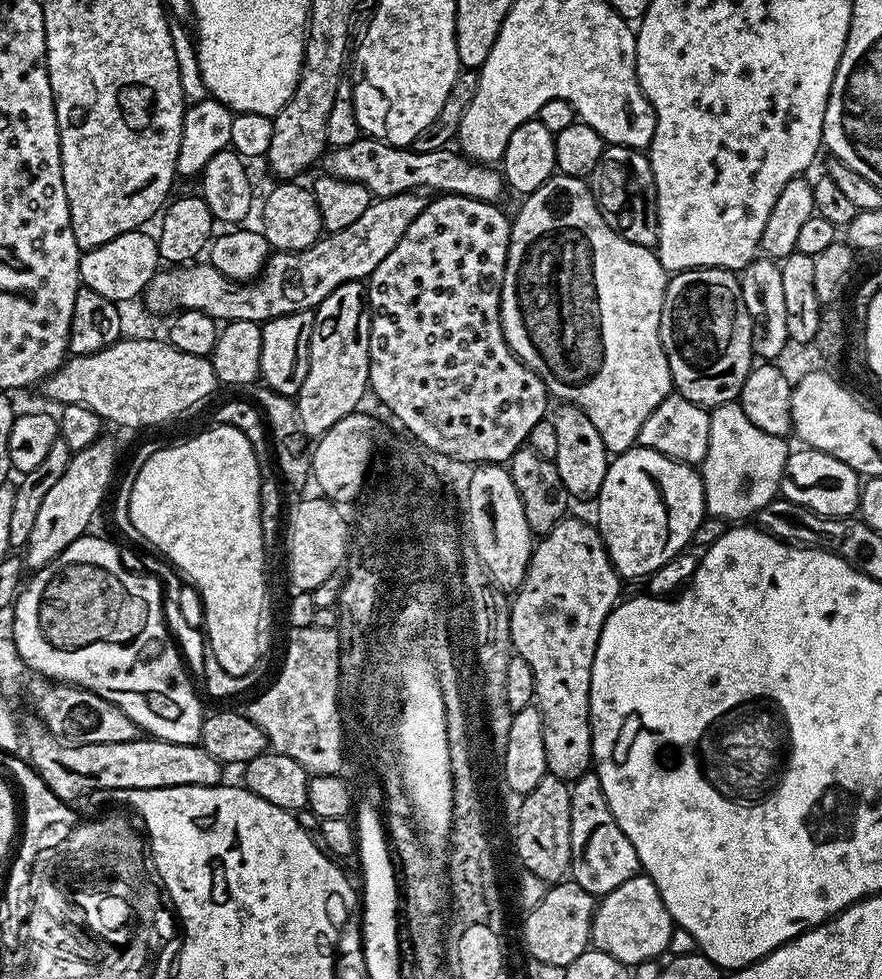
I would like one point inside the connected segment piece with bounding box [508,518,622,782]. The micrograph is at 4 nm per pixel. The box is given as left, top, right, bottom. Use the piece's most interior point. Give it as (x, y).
(556, 617)

